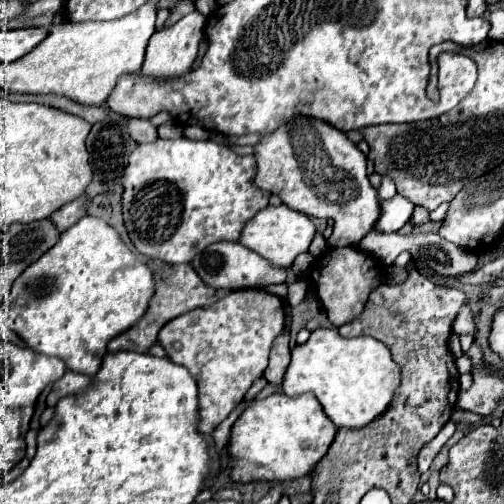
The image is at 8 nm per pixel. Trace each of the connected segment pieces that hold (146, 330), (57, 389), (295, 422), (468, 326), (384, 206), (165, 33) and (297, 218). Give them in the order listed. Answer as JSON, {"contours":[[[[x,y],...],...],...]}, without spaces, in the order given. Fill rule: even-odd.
{"contours":[[[[184,263],[184,265],[162,265],[160,269],[156,269],[154,273],[154,285],[156,285],[156,291],[150,299],[150,305],[144,313],[144,317],[132,325],[130,329],[126,329],[124,333],[116,335],[110,343],[108,343],[108,351],[138,351],[138,353],[144,353],[150,349],[150,345],[156,343],[156,337],[158,337],[158,331],[174,317],[182,315],[182,313],[188,313],[192,309],[198,309],[198,307],[210,307],[216,303],[216,289],[208,287],[200,277],[198,273],[194,271],[194,267],[190,263]]],[[[66,371],[54,385],[52,385],[52,391],[48,395],[48,407],[54,407],[58,403],[58,399],[70,395],[70,393],[76,393],[84,387],[88,387],[90,379],[82,373],[74,373],[74,371]]],[[[274,393],[262,401],[252,401],[232,425],[228,455],[232,457],[230,477],[236,483],[252,481],[294,481],[314,471],[334,441],[336,425],[326,417],[312,393],[288,397]]],[[[464,305],[464,307],[458,311],[458,315],[456,315],[454,323],[452,323],[452,331],[454,331],[456,335],[462,335],[462,333],[474,335],[474,333],[476,333],[474,319],[472,319],[472,313],[470,313],[470,307],[468,307],[468,305]]],[[[400,195],[380,201],[380,221],[376,221],[374,231],[378,231],[378,233],[398,231],[404,223],[410,221],[412,211],[414,211],[414,205],[404,201],[404,197],[400,197]]],[[[192,11],[188,15],[184,15],[176,25],[156,31],[150,37],[150,43],[146,47],[146,59],[142,65],[142,75],[148,77],[174,77],[174,75],[182,75],[186,71],[190,71],[192,61],[196,59],[196,51],[198,51],[198,43],[204,35],[202,25],[206,25],[206,17],[200,11]]],[[[268,205],[266,209],[262,209],[260,213],[256,213],[244,225],[238,243],[244,245],[244,247],[248,247],[248,249],[252,249],[252,251],[256,251],[270,265],[288,269],[300,253],[308,251],[314,233],[316,233],[316,227],[314,227],[314,223],[310,221],[308,215],[304,215],[300,211],[294,211],[294,209],[286,207],[286,205],[280,205],[280,207]]]]}

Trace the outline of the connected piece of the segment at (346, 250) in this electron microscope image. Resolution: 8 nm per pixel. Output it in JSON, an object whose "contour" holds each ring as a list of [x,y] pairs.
{"contour":[[[336,247],[316,261],[312,269],[312,281],[330,323],[340,327],[362,313],[370,291],[380,285],[380,263],[358,247]]]}

